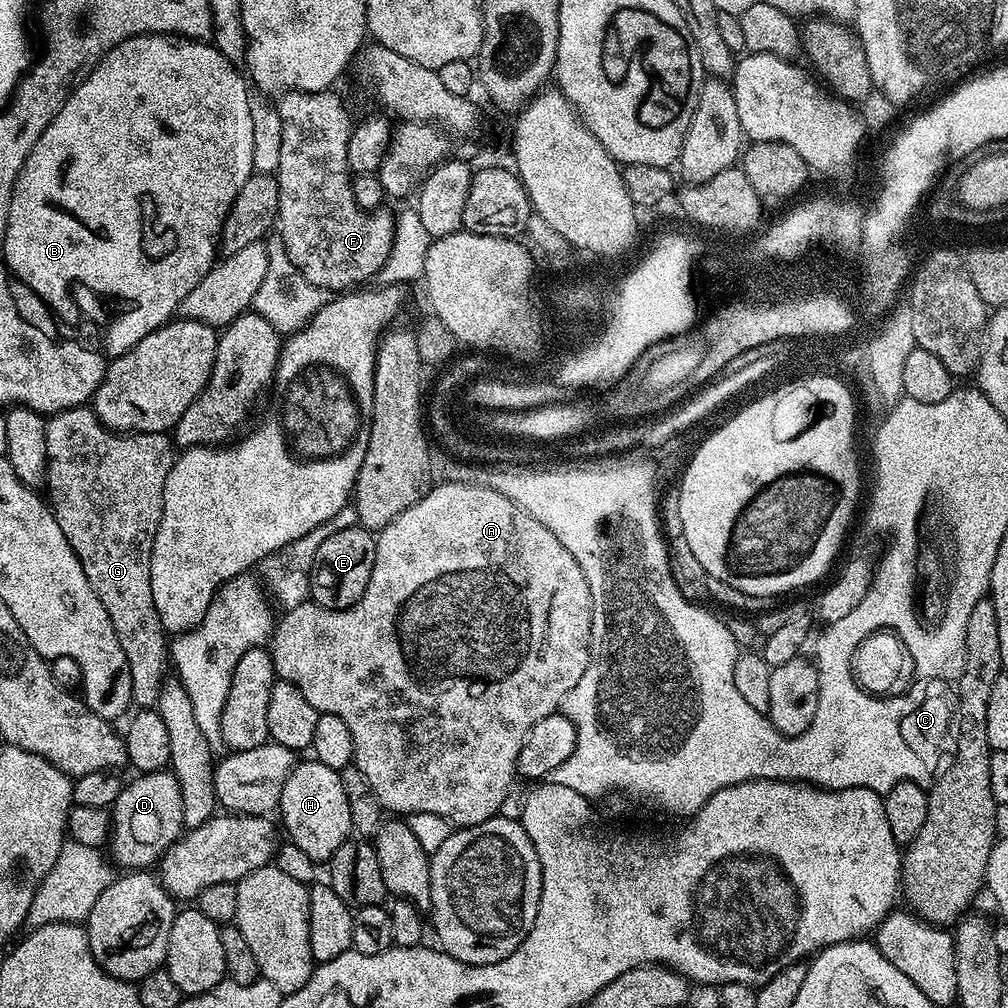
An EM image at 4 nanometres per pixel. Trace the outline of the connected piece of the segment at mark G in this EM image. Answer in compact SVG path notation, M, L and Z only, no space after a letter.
M88 406L55 413L44 429L48 459L46 496L52 513L58 526L62 526L62 534L66 534L66 542L70 542L82 562L82 570L86 570L86 582L94 586L98 602L102 602L110 622L114 622L114 634L118 634L122 654L126 654L126 666L130 666L131 703L140 710L155 709L166 678L164 666L170 662L170 640L158 618L154 594L150 594L150 554L162 518L166 474L172 469L173 441L162 432L113 432Z

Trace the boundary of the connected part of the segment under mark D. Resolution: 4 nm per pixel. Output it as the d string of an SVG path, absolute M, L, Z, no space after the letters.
M170 770L139 773L134 778L121 787L110 809L112 827L108 850L111 850L115 858L113 861L118 866L120 864L122 868L140 870L157 863L165 849L176 843L184 830L184 819L178 780Z

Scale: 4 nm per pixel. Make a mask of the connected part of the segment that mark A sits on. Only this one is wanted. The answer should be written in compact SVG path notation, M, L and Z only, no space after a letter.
M479 482L455 483L437 483L422 499L414 502L414 506L402 510L402 514L398 514L398 518L394 518L394 522L390 522L385 528L380 529L376 536L374 570L370 570L370 582L366 586L362 598L358 598L358 602L354 602L354 606L323 608L317 604L305 602L287 609L283 613L284 617L281 620L279 617L275 621L270 637L270 651L272 665L279 679L298 686L298 690L302 690L306 702L310 702L310 706L314 706L316 712L334 714L338 718L342 718L342 722L346 722L346 726L350 726L350 738L354 738L354 766L358 770L362 770L366 782L370 782L370 790L374 790L374 794L379 798L381 808L392 814L411 814L413 812L438 814L448 817L453 825L467 826L486 822L491 816L497 815L503 809L504 802L509 799L511 793L508 791L512 788L512 776L517 775L516 759L530 734L530 730L535 724L542 722L542 718L553 716L555 712L561 711L566 694L570 694L570 690L574 690L574 686L578 686L578 678L582 678L582 674L586 674L586 666L590 662L590 646L592 645L592 599L590 598L590 586L586 586L586 576L582 574L582 568L578 566L578 562L574 562L574 554L570 554L570 550L566 550L566 546L562 546L562 542L558 542L558 538L554 538L554 534L550 534L550 530L546 530L546 526L542 526L542 522L538 522L538 518L526 514L526 510L522 510L517 504L510 502L510 498L498 494L498 490L490 490L485 484Z

